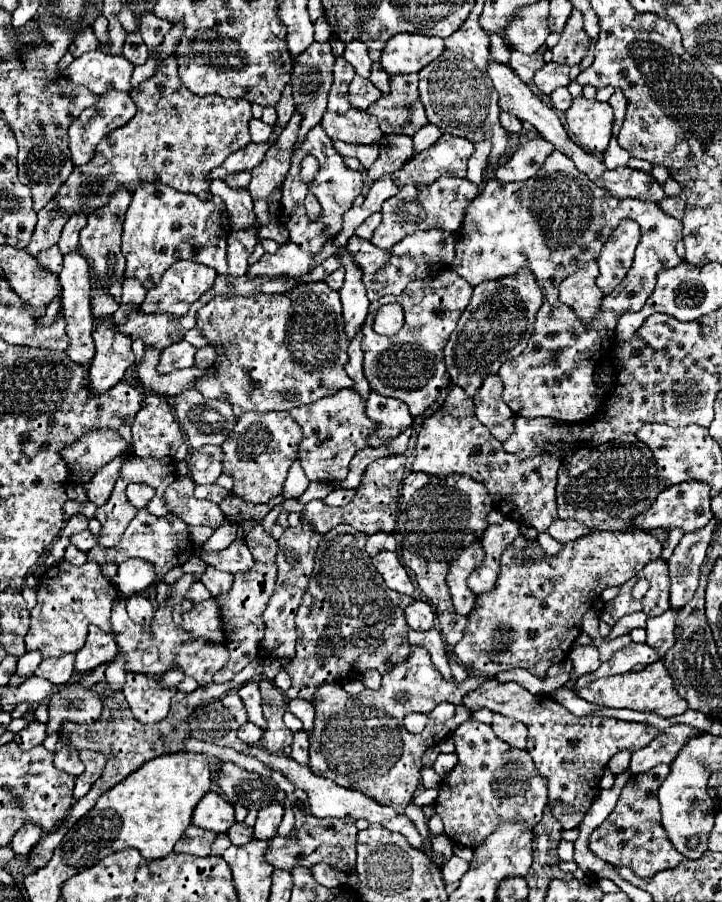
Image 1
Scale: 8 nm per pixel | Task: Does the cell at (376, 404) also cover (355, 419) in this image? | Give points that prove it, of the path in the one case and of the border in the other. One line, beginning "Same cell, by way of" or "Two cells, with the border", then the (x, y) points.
Two cells, with the border (366, 398), (365, 413), (367, 414), (367, 417), (369, 417), (369, 419), (373, 419), (373, 421), (377, 424), (377, 432), (371, 437), (369, 446)

